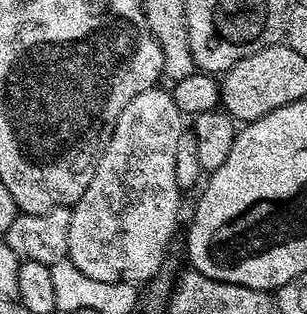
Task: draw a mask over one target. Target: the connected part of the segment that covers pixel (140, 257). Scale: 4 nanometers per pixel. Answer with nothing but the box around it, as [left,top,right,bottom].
[68,88,184,284]

